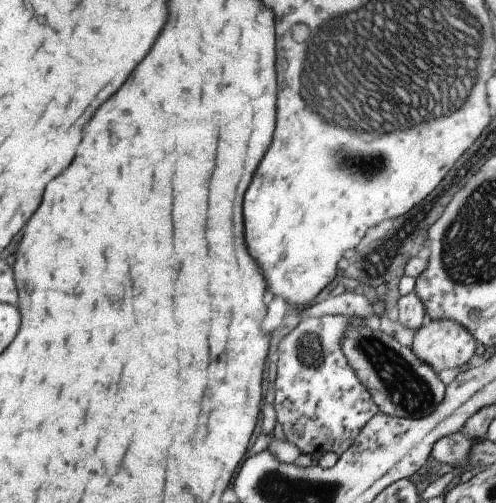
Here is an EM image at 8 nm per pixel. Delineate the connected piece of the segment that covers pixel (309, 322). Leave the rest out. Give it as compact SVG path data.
M357 315L307 317L283 335L276 346L278 354L273 383L272 406L275 421L300 454L319 458L323 453L340 455L354 441L362 426L378 408L358 381L342 353L340 340L349 326L367 325Z

